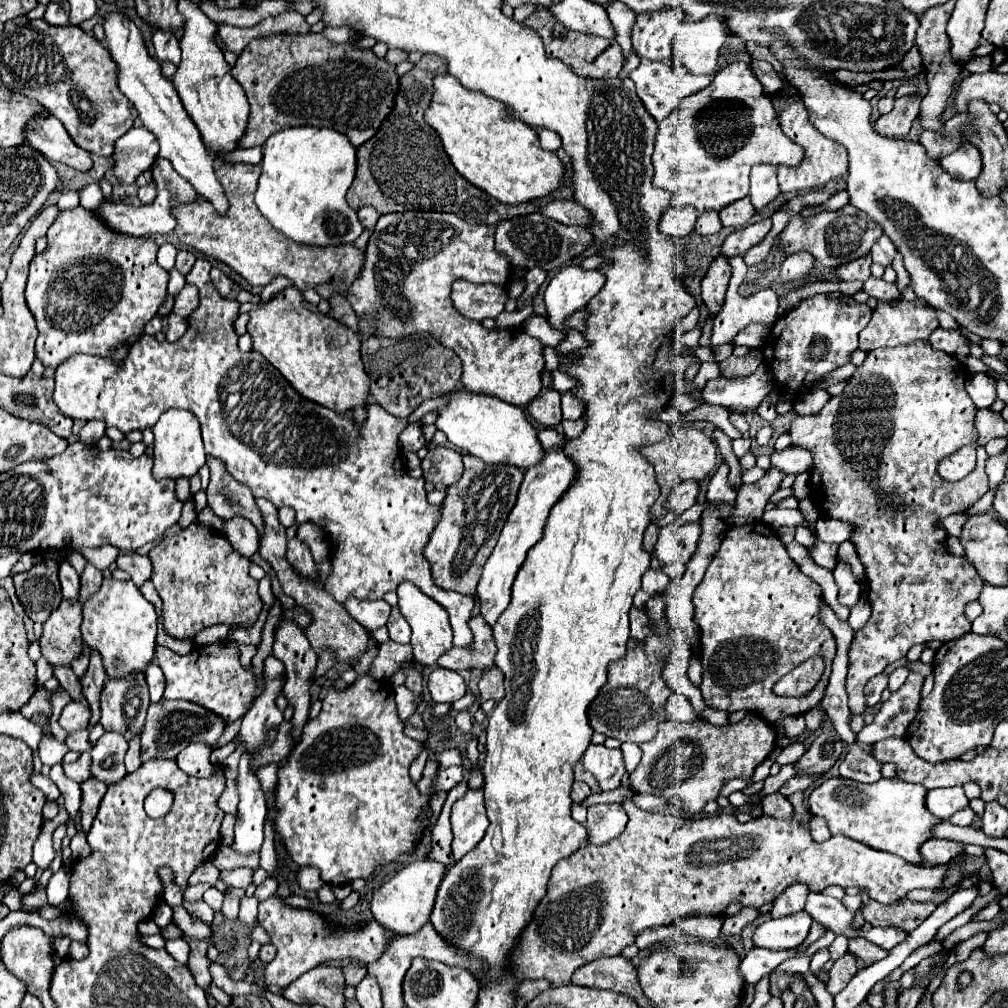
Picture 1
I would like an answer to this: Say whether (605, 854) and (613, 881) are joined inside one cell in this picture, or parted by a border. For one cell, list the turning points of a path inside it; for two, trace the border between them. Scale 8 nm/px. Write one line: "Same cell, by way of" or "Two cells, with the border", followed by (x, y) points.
Same cell, by way of (607, 859)

